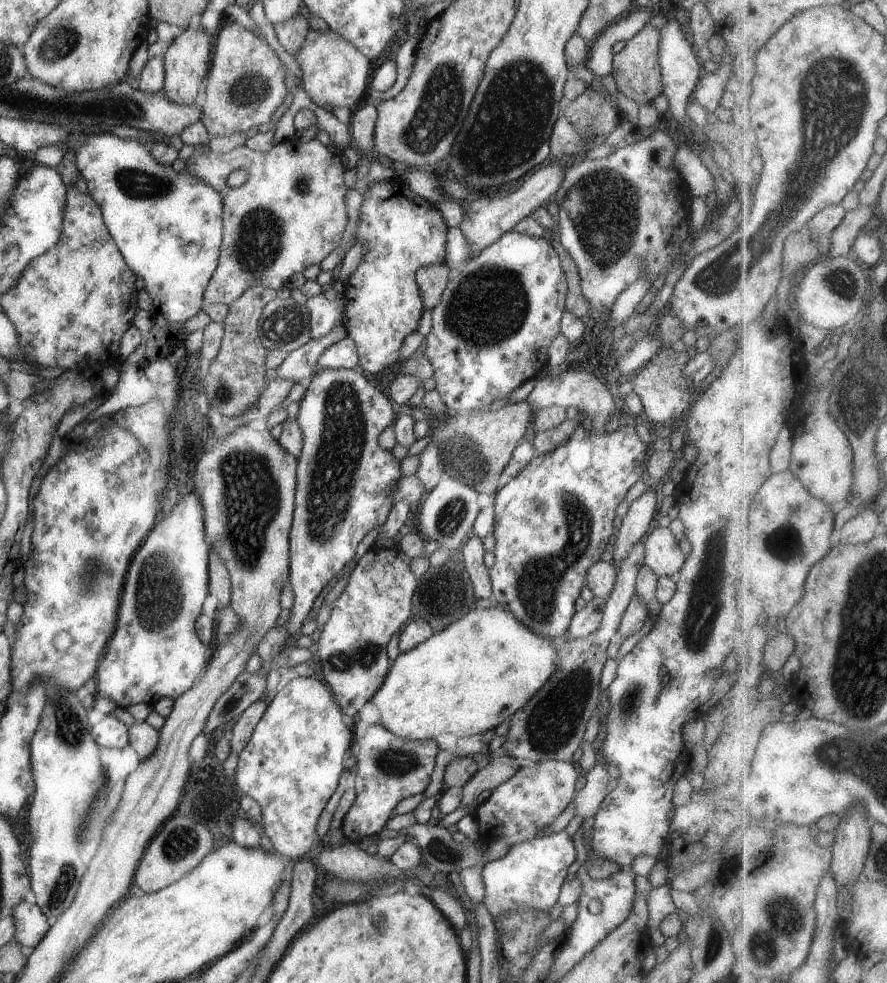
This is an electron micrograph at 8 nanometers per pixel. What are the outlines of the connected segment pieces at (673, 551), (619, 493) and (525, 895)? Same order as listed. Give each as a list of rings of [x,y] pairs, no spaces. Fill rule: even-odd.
[[[656,527],[643,544],[646,566],[658,577],[677,577],[687,559],[678,544],[668,527]]]
[[[582,417],[576,422],[575,431],[564,444],[555,451],[535,455],[493,496],[493,535],[497,541],[493,551],[495,562],[489,568],[489,575],[494,598],[498,606],[514,614],[530,630],[552,640],[569,630],[572,617],[577,612],[574,602],[586,585],[587,570],[600,561],[607,543],[613,543],[613,559],[610,563],[619,567],[632,547],[640,543],[642,536],[650,530],[650,522],[654,520],[654,512],[658,508],[658,500],[651,487],[631,504],[617,537],[613,538],[616,507],[625,500],[628,489],[645,478],[647,445],[640,438],[641,426],[622,425],[619,430],[608,433],[599,431],[594,424],[591,430],[586,430],[582,427]]]
[[[566,829],[512,846],[504,858],[488,862],[482,870],[484,902],[495,918],[503,912],[528,909],[548,911],[558,900],[568,868],[576,860],[576,848]]]

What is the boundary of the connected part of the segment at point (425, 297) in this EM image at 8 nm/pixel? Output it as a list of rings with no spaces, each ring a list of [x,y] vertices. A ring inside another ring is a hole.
[[[446,263],[422,267],[415,274],[423,308],[432,310],[442,298],[444,290],[448,286],[451,273]]]

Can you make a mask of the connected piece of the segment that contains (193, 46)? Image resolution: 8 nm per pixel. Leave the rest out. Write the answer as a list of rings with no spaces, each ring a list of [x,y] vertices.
[[[188,26],[168,47],[163,58],[165,77],[162,94],[173,103],[192,105],[196,102],[196,95],[202,86],[202,80],[206,78],[210,68],[213,38],[208,36],[201,26],[197,30],[190,30]]]

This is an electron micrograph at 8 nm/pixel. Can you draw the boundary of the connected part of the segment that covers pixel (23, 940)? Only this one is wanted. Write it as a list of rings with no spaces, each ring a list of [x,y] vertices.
[[[27,901],[19,902],[13,908],[12,914],[15,924],[14,940],[20,943],[26,952],[35,949],[48,932],[52,921],[36,903],[31,904]]]

